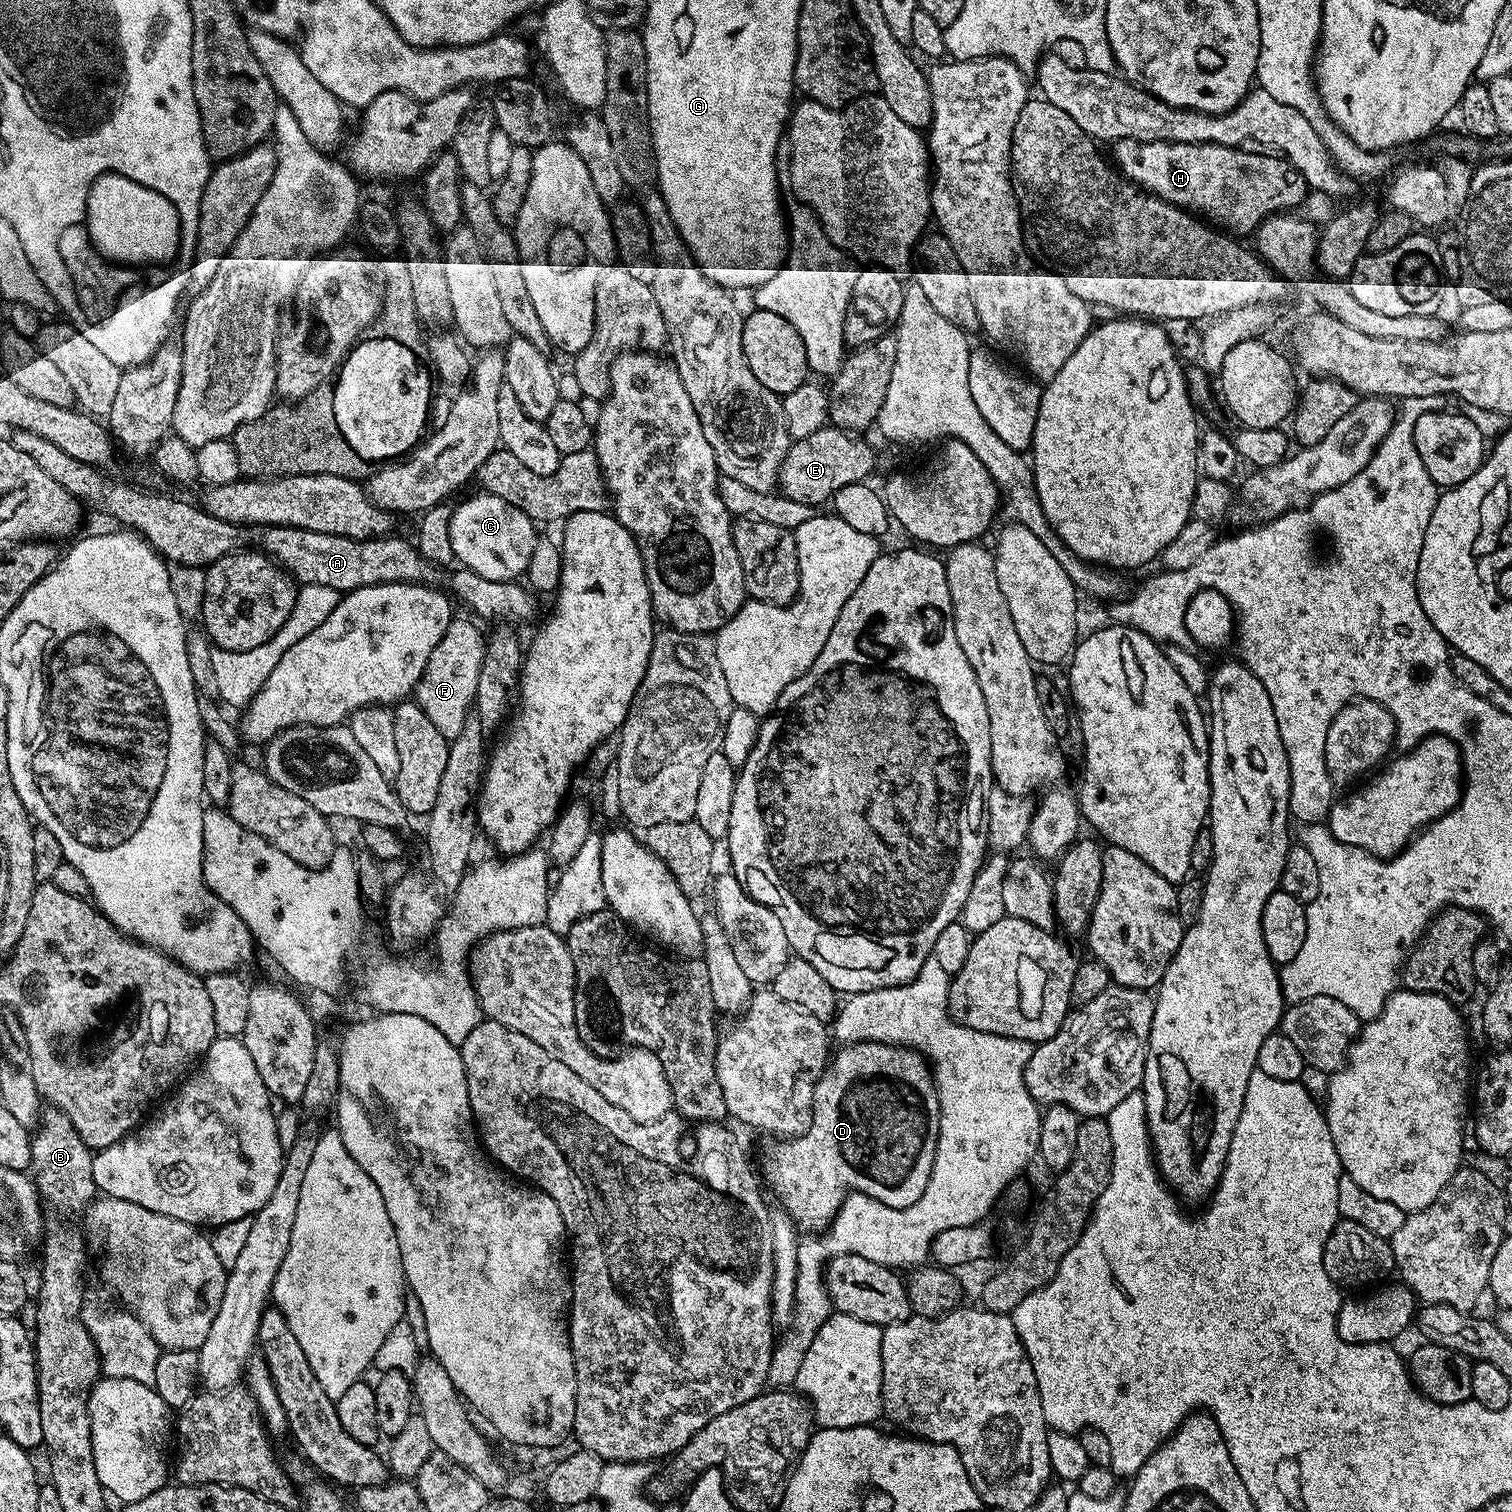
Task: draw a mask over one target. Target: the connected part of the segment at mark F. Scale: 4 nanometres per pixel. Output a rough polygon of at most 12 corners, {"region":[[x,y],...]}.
{"region":[[454,618],[414,703],[450,742],[473,711],[486,636]]}

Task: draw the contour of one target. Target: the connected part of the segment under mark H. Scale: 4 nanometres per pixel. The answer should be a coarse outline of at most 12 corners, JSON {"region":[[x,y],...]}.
{"region":[[1115,141],[1133,184],[1233,233],[1310,195],[1244,146]]}

